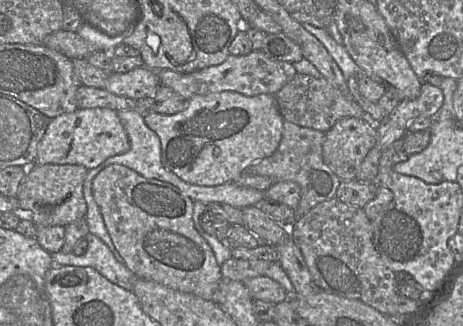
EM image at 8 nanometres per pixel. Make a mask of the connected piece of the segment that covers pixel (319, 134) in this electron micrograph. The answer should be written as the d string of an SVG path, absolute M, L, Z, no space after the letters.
M287 120L283 121L283 127L282 138L275 152L253 164L247 170L254 174L268 176L276 182L297 183L301 189L300 201L295 209L296 219L298 219L318 203L334 198L342 180L323 161L322 145L325 132L301 127Z

